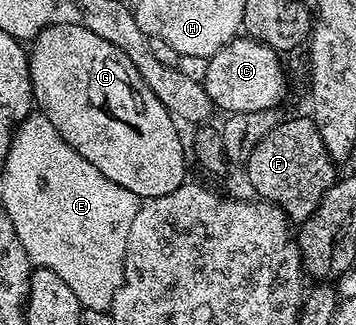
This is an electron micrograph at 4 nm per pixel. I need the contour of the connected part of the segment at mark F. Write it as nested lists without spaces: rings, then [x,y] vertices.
[[[310,116],[295,117],[292,121],[280,120],[279,125],[273,127],[273,131],[269,131],[269,135],[265,135],[265,139],[257,143],[257,147],[253,147],[253,155],[249,155],[245,166],[247,181],[255,192],[252,194],[260,201],[268,201],[270,205],[278,207],[288,219],[295,223],[309,219],[309,215],[317,211],[325,191],[337,180],[335,169],[337,169],[336,162],[332,161],[325,151],[325,143],[321,143],[321,133],[317,131],[315,122]]]

